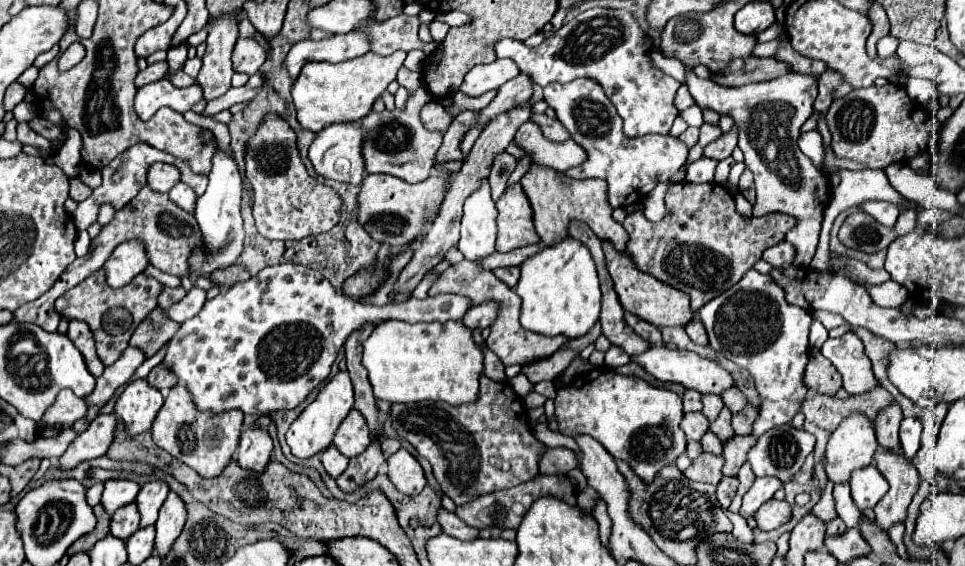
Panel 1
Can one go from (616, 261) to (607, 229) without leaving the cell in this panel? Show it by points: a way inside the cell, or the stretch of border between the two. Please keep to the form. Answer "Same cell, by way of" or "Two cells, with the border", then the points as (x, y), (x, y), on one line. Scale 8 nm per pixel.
Two cells, with the border (601, 239), (610, 240), (615, 245), (615, 248), (617, 248), (617, 250), (626, 251)

